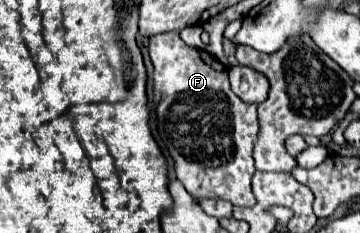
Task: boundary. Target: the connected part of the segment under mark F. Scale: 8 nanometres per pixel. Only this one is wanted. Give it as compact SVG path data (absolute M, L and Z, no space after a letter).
M179 32L157 34L155 38L151 38L149 56L155 66L153 92L159 134L169 148L171 158L175 160L175 174L179 176L179 182L195 198L223 198L229 200L233 206L255 206L257 200L251 188L251 180L256 171L253 164L253 142L259 128L255 106L241 102L233 94L227 68L215 56L211 56L209 60L203 58L203 52L187 46L179 38Z

